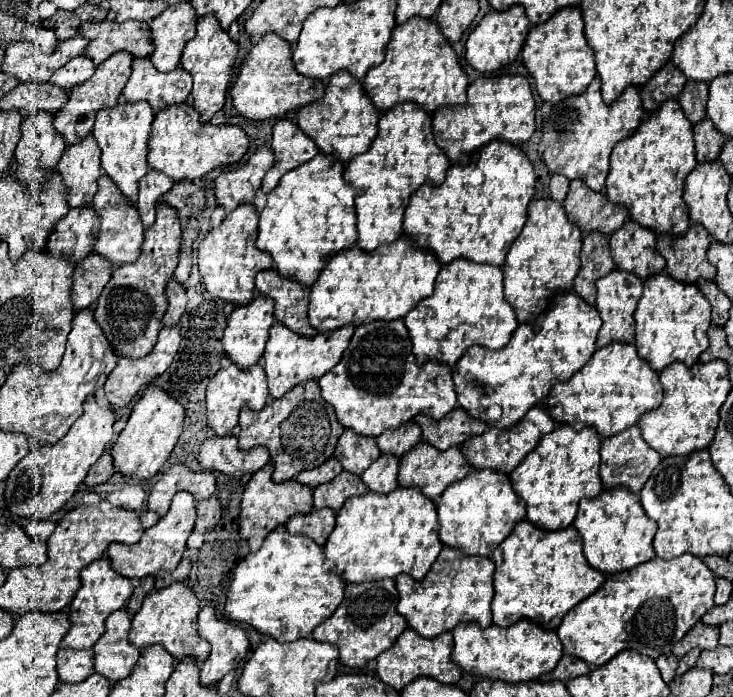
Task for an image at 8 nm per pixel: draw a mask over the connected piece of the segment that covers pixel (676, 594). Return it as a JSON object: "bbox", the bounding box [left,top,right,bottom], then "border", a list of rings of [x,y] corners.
{"bbox":[557,553,715,667],"border":[[[685,553],[669,561],[655,557],[643,565],[637,565],[631,571],[609,575],[591,597],[581,601],[581,605],[573,607],[563,617],[557,635],[563,643],[565,655],[581,657],[585,663],[593,667],[605,665],[609,659],[613,659],[617,653],[625,649],[635,649],[641,655],[657,659],[659,655],[669,655],[671,649],[687,635],[687,631],[713,607],[713,595],[715,595],[715,577],[699,557],[691,553]]]}

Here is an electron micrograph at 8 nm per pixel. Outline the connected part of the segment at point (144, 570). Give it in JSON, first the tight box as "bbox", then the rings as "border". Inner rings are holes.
{"bbox":[107,491,197,579],"border":[[[185,491],[177,493],[171,501],[167,515],[161,517],[157,525],[147,529],[135,545],[123,545],[123,543],[111,543],[109,545],[107,553],[109,553],[109,563],[111,563],[113,571],[117,571],[121,577],[127,577],[127,579],[141,579],[147,575],[155,575],[161,569],[173,571],[183,557],[187,537],[191,535],[193,525],[195,525],[195,515],[197,515],[195,497],[191,497]]]}

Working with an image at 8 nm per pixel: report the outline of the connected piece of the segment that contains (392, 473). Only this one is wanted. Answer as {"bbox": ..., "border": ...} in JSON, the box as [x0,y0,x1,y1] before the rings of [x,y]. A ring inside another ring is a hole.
{"bbox":[361,455,399,493],"border":[[[381,455],[363,475],[361,481],[365,481],[367,489],[373,493],[391,493],[399,487],[397,483],[397,471],[399,461],[391,455]]]}

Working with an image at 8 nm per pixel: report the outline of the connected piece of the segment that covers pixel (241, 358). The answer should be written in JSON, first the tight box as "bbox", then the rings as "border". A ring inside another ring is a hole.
{"bbox":[223,295,275,371],"border":[[[257,295],[253,299],[253,303],[249,303],[247,307],[235,307],[233,313],[227,319],[227,327],[225,327],[225,335],[223,335],[223,351],[225,351],[225,355],[241,371],[247,371],[249,367],[257,365],[261,361],[263,351],[265,351],[265,343],[267,343],[269,329],[273,327],[273,323],[275,323],[273,301],[269,301],[269,297]]]}

